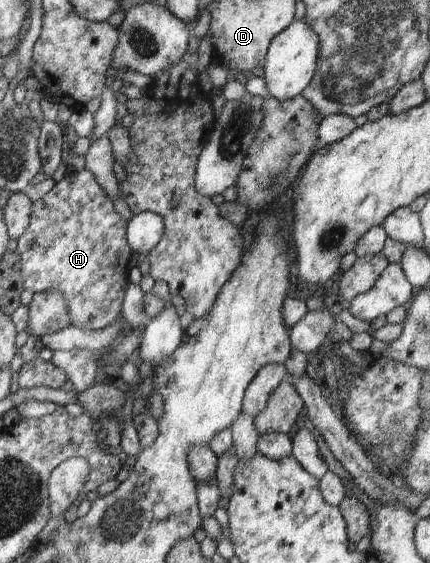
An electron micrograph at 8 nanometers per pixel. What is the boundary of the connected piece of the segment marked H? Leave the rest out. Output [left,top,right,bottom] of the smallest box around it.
[17,168,134,331]

